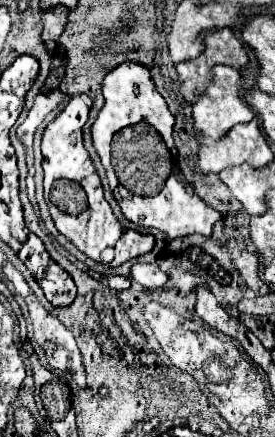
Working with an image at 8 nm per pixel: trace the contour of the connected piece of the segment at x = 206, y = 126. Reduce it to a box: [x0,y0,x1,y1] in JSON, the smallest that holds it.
[192,65,254,143]

